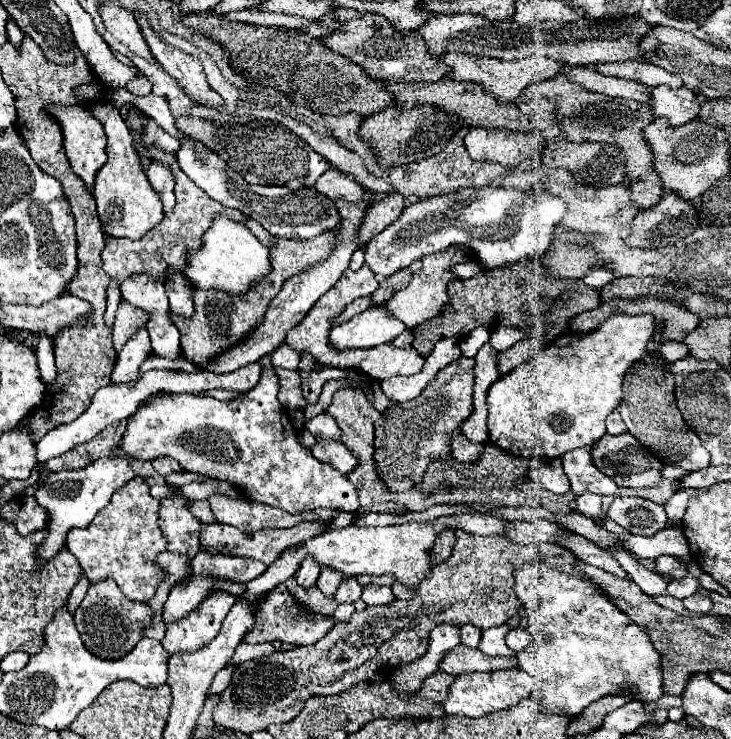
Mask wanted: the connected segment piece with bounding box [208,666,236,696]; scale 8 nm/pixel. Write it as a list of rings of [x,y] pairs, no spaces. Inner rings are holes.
[[[226,666],[226,668],[222,668],[222,670],[214,676],[214,680],[212,680],[212,688],[208,690],[208,696],[212,696],[212,694],[220,694],[224,688],[228,688],[234,670],[236,670],[236,666]]]

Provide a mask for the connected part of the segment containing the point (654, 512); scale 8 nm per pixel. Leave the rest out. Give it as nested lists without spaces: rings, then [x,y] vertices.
[[[616,498],[608,508],[608,518],[626,528],[630,534],[654,536],[666,528],[664,506],[644,498]]]

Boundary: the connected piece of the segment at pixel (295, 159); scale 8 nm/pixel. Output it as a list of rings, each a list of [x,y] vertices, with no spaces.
[[[180,116],[176,118],[176,126],[190,138],[208,146],[208,150],[216,152],[222,160],[226,160],[228,166],[240,172],[240,176],[244,176],[248,184],[276,184],[298,190],[302,186],[314,184],[316,178],[330,168],[330,164],[308,144],[304,144],[304,140],[300,140],[294,132],[276,122],[254,120],[246,124],[218,126],[200,116]]]

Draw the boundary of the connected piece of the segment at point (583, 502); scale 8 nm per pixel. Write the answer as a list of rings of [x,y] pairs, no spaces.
[[[584,492],[580,496],[574,498],[576,502],[576,510],[588,518],[596,518],[600,516],[600,508],[602,508],[602,498],[598,494],[592,492]]]

